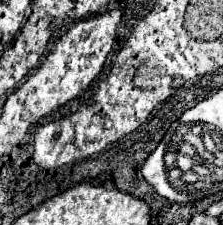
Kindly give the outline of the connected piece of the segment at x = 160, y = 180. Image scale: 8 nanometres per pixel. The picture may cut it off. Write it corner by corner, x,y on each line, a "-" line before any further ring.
160,142
156,146
156,150
142,164
142,176
144,176
144,180
162,198
166,198
170,202
176,202
180,206
186,206
190,202
198,202
198,200
206,198
206,194
178,194
178,190
174,190
174,186
170,186
170,182
166,182
166,166
162,166
162,158
166,158
166,142

